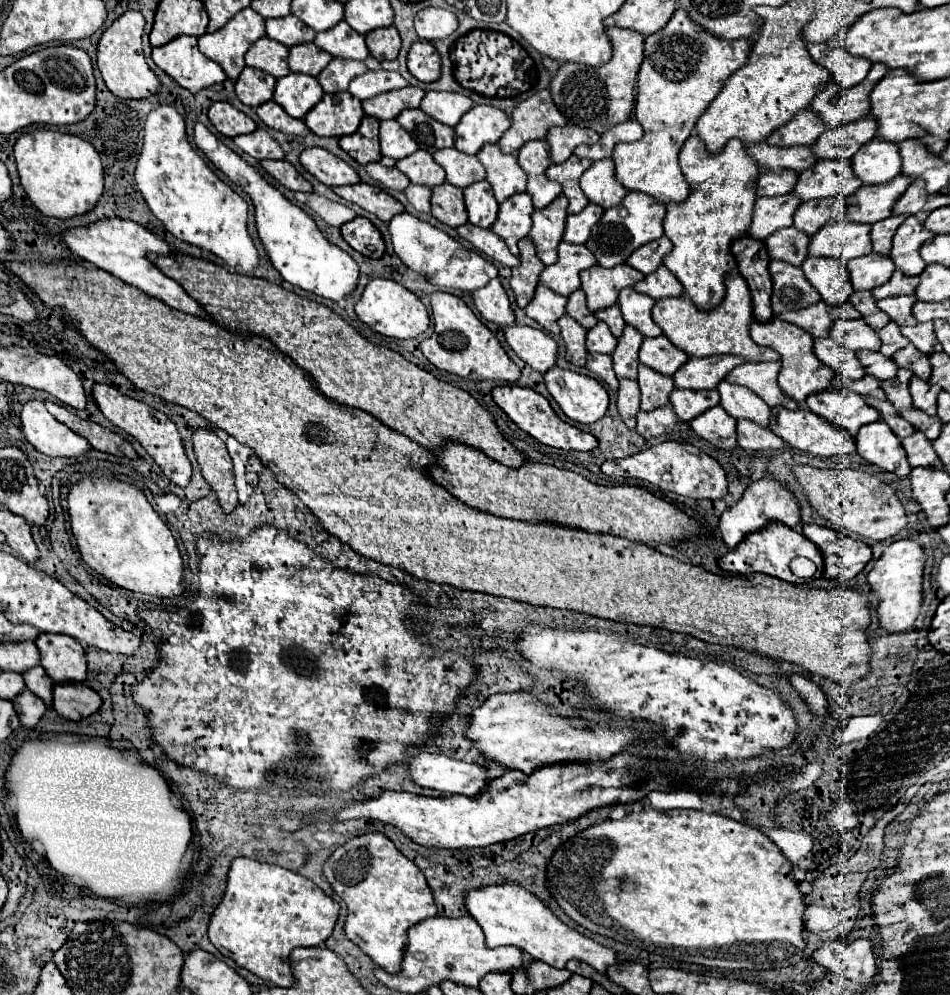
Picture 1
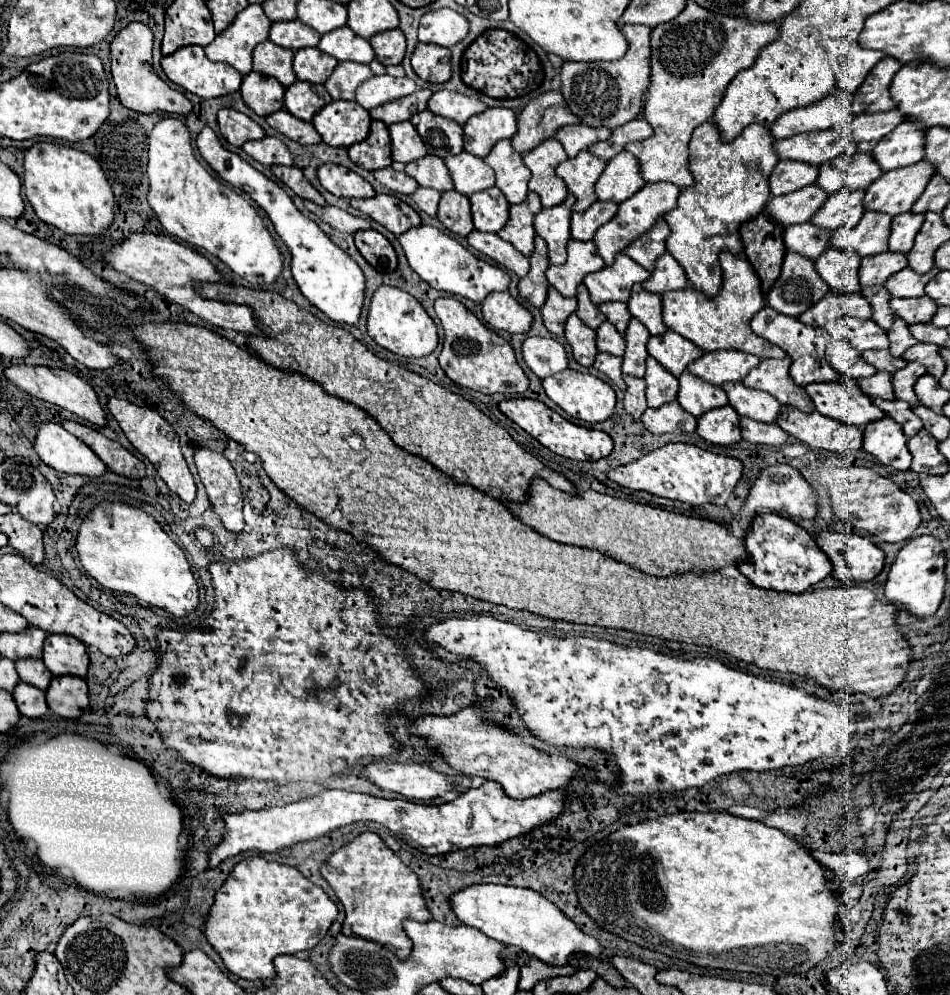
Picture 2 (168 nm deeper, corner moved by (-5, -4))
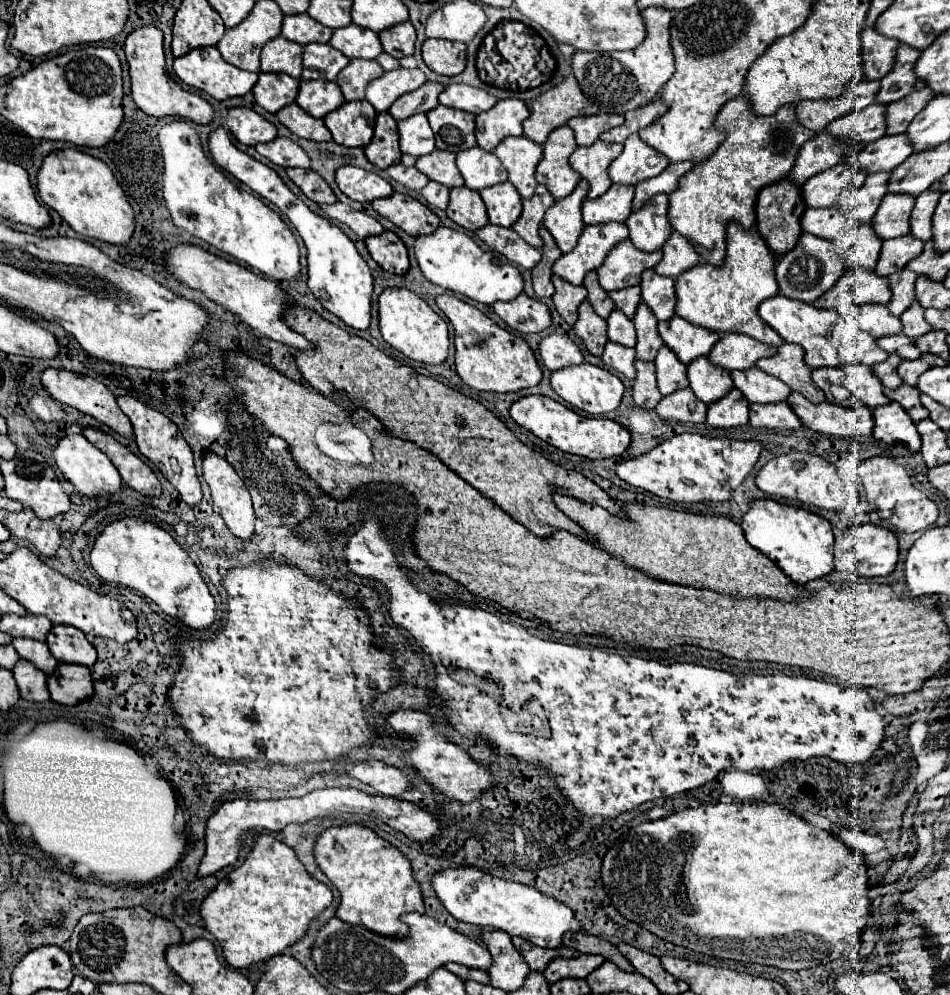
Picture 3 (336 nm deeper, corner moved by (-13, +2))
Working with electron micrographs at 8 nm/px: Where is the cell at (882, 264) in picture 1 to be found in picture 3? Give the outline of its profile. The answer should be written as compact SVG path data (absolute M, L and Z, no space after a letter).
M911 235L883 241L875 273L879 277L887 277L891 273L897 273L907 265L907 261L915 259L921 251L923 251L923 241L919 241Z

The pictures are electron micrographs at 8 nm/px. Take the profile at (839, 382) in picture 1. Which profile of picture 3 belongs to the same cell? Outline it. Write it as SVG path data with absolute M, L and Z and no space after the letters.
M889 355L887 361L883 361L883 363L879 363L879 365L873 367L873 373L883 383L883 387L897 389L901 385L901 379L897 375L897 365L899 363L901 363L901 357L899 355Z

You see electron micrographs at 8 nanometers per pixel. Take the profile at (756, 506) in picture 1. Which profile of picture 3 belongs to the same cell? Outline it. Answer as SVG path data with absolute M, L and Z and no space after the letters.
M789 453L771 459L755 477L757 487L771 495L771 497L783 497L789 501L799 501L803 505L815 505L819 509L841 509L845 503L843 485L835 473L835 467L827 463L823 457L813 453Z

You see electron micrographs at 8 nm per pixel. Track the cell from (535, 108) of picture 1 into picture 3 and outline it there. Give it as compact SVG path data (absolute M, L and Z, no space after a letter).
M573 75L563 83L541 93L533 105L531 115L523 121L523 135L539 145L545 143L547 135L565 125L573 117L595 115L597 107L581 93Z

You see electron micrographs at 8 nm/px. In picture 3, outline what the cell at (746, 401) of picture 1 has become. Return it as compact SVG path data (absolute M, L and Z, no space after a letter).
M757 367L747 371L733 371L731 377L735 387L747 397L749 403L783 403L791 393L783 381L767 375Z

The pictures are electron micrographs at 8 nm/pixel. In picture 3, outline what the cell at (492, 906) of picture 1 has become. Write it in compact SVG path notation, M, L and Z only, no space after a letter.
M459 867L459 869L445 869L433 875L433 889L437 897L443 901L445 909L457 919L465 923L473 923L479 927L501 929L509 935L519 935L529 939L537 947L561 947L561 937L565 933L579 933L583 931L581 923L575 921L575 915L567 905L539 893L535 887L497 879L489 873L483 873L475 867Z

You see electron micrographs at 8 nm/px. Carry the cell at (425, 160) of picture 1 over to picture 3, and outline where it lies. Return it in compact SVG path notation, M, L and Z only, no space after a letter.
M435 149L429 155L423 155L417 159L415 167L425 173L429 179L443 183L447 187L461 187L463 185L463 177L455 165L455 155L451 151L439 151Z

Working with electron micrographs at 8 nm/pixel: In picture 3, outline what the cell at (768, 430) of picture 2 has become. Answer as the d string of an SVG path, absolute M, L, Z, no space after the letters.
M769 403L769 405L751 405L749 407L749 423L751 427L765 427L765 429L785 429L797 431L801 421L791 413L787 403Z

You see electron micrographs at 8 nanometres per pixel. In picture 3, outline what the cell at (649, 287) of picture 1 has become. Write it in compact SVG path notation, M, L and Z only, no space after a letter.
M673 231L667 243L663 245L663 259L655 265L655 273L677 279L681 273L695 267L697 263L699 263L699 255L691 247L691 243Z

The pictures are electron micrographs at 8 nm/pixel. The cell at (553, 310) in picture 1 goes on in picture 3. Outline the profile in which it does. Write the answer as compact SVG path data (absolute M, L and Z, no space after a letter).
M553 275L553 285L555 285L555 293L551 299L555 303L557 313L561 315L563 321L567 321L569 325L575 325L577 307L587 297L587 289L583 285L571 285L557 275Z

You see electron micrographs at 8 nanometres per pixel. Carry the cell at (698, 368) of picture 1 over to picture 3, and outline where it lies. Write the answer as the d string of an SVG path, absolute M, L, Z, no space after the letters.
M725 333L711 353L707 355L709 361L725 371L735 371L735 369L749 369L755 365L757 359L771 357L777 353L777 347L753 341L751 337L739 335L739 333Z

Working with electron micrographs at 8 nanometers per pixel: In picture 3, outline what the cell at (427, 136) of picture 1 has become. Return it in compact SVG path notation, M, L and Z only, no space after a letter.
M437 105L427 113L431 129L435 133L437 149L459 153L475 147L475 115Z

